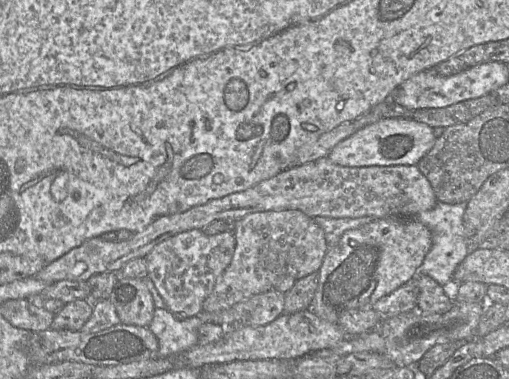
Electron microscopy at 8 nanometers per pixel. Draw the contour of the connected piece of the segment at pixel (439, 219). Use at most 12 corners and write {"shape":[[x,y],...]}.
{"shape":[[438,201],[415,216],[432,246],[418,273],[441,286],[472,249],[463,225],[467,203]]}

